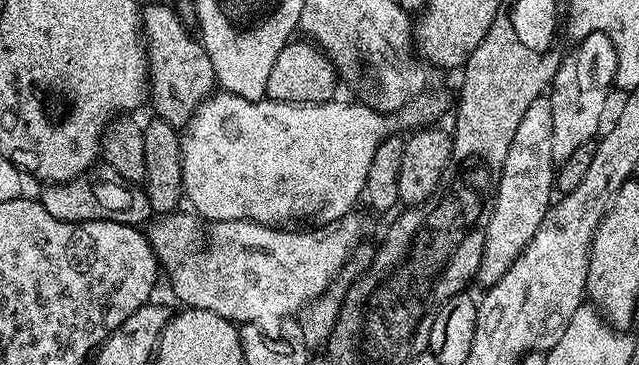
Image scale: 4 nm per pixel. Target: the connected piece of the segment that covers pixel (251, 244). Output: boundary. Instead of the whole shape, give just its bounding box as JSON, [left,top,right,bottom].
[146,210,364,326]

